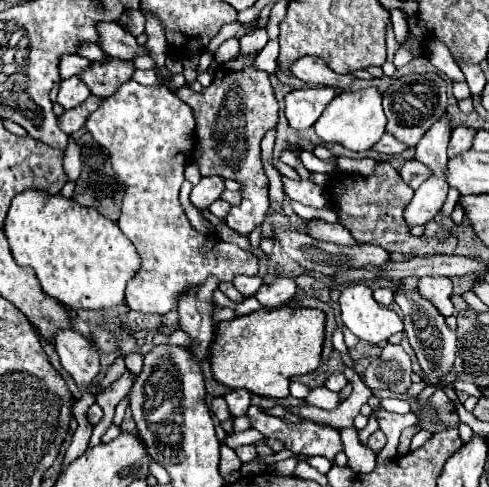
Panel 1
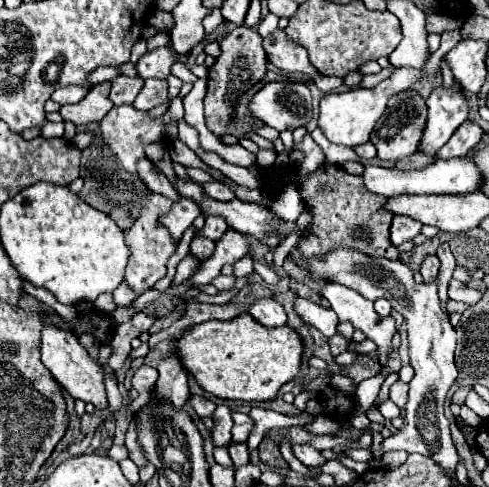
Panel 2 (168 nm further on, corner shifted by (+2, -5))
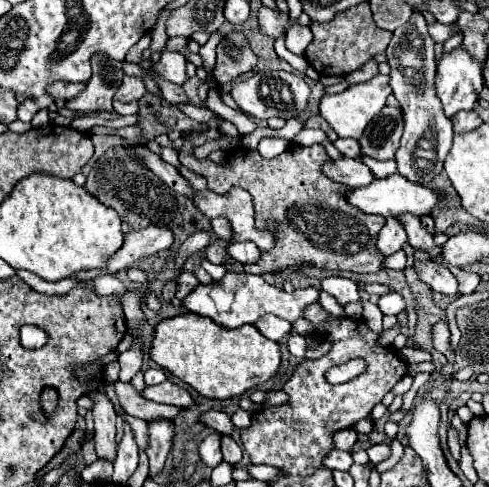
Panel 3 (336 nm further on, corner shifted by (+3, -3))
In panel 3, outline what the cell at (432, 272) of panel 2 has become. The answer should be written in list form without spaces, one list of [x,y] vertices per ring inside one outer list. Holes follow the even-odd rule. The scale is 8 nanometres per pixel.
[[[397,215],[399,223],[403,223],[403,229],[407,231],[407,241],[409,245],[413,245],[415,249],[425,249],[431,257],[437,257],[441,253],[441,247],[433,243],[433,235],[429,235],[423,225],[421,219],[415,219],[415,215]]]

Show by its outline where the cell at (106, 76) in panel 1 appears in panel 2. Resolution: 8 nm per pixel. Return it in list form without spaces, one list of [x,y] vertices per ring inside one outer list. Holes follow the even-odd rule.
[[[118,75],[114,81],[110,81],[110,99],[114,105],[126,105],[136,99],[144,85],[142,77],[126,77]]]

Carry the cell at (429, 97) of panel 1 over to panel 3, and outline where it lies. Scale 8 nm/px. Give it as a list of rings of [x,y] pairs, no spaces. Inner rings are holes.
[[[383,107],[375,119],[365,127],[359,139],[361,157],[373,157],[377,161],[389,161],[395,157],[399,139],[403,133],[403,115],[399,107]]]

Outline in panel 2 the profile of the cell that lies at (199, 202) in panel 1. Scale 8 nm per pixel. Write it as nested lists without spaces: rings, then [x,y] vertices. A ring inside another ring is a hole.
[[[180,197],[178,203],[172,205],[170,213],[160,217],[160,223],[168,227],[170,235],[180,239],[182,233],[192,225],[192,221],[202,215],[200,211],[200,205],[196,205],[196,201],[188,201],[188,197]]]

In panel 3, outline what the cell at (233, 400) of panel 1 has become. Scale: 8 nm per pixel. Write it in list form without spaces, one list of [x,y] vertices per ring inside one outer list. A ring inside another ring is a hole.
[[[211,433],[209,437],[203,439],[203,443],[199,445],[199,455],[201,455],[201,463],[205,463],[207,467],[215,469],[223,459],[221,459],[221,451],[219,451],[219,433]]]

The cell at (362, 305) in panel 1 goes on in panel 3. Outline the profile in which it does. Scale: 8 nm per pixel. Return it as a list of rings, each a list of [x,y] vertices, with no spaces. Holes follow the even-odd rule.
[[[337,275],[327,277],[327,279],[323,279],[321,289],[331,293],[341,305],[347,305],[351,301],[359,301],[357,283],[351,281],[351,279],[345,279],[345,277],[337,277]]]

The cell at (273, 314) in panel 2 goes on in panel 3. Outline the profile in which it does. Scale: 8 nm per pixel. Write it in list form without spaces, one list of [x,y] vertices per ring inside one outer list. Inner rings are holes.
[[[265,315],[263,319],[259,319],[259,323],[255,323],[255,327],[271,341],[279,341],[283,335],[287,335],[291,331],[291,323],[275,317],[275,315]]]

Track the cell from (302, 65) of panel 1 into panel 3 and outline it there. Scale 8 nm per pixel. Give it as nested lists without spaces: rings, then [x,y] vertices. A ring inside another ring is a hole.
[[[261,5],[259,7],[259,27],[261,27],[261,33],[265,33],[267,37],[271,37],[273,41],[279,39],[285,31],[285,23],[287,23],[287,13],[281,13],[281,11],[275,11],[271,7],[265,7]]]

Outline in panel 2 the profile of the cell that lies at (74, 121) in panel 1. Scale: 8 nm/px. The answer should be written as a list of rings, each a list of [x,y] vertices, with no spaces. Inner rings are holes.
[[[110,81],[102,85],[94,85],[80,103],[64,105],[60,109],[64,121],[72,121],[74,125],[98,123],[114,107],[114,103],[108,99],[108,87],[110,87]]]

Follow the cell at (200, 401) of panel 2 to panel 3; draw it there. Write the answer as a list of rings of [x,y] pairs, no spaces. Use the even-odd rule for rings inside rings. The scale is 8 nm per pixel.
[[[163,381],[163,383],[153,385],[153,387],[143,387],[141,397],[149,399],[149,401],[155,401],[155,403],[175,405],[175,407],[189,407],[189,405],[193,405],[191,395],[185,389],[181,389],[175,383],[171,383],[171,381]]]

